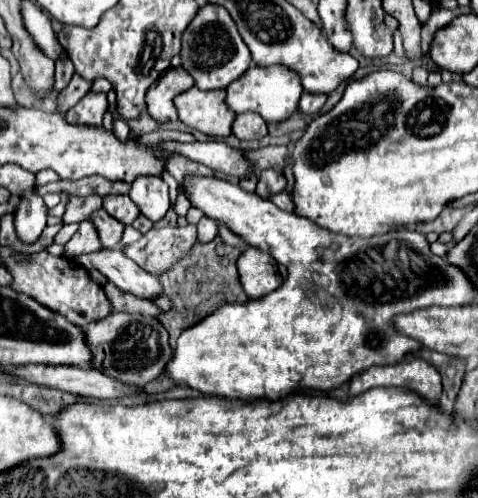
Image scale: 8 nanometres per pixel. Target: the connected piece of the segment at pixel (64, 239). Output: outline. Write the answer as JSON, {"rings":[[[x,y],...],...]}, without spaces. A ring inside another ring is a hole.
{"rings":[[[76,223],[62,225],[62,229],[60,229],[60,231],[56,233],[56,237],[54,237],[54,243],[58,243],[58,245],[66,245],[66,243],[70,241],[70,237],[76,233],[76,229],[78,229]]]}

